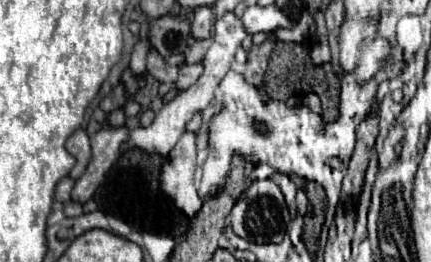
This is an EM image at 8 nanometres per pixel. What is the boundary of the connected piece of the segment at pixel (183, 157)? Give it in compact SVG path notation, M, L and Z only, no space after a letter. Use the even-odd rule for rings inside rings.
M187 131L179 143L175 145L175 149L169 153L169 161L163 163L161 167L161 189L175 201L175 205L189 217L193 217L195 213L199 213L199 207L203 205L203 201L199 199L197 189L195 189L195 171L197 171L197 133Z

